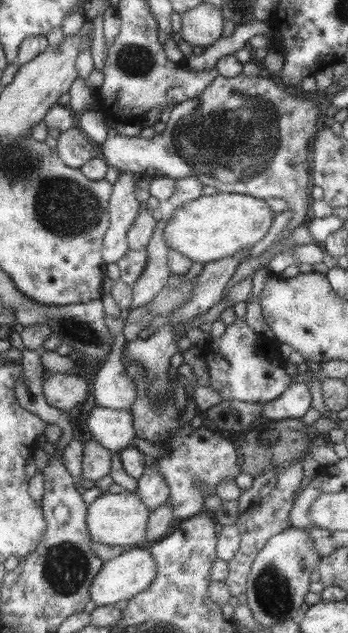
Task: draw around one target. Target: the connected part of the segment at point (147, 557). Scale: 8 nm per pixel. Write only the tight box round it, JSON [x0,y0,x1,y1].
[88,546,156,607]

